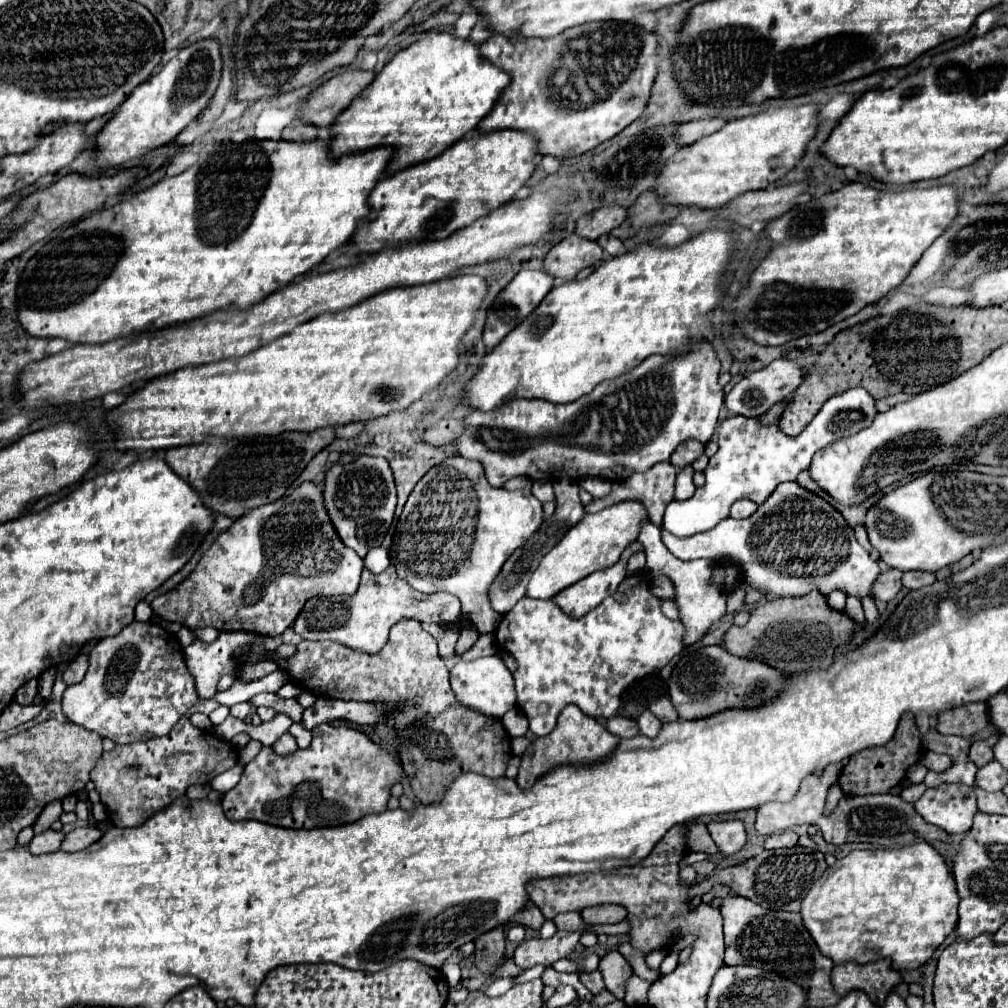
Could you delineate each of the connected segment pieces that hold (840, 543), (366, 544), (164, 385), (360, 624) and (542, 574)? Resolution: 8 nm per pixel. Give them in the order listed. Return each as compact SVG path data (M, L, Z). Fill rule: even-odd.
M786 481L776 487L776 491L758 507L758 511L746 519L724 519L712 531L698 533L680 539L666 530L661 531L661 539L678 559L690 561L695 559L714 559L714 561L730 561L736 565L744 577L744 581L762 591L772 599L784 597L802 597L810 591L820 591L822 595L842 589L846 595L864 597L870 595L870 587L874 577L878 577L880 567L870 557L870 553L856 541L854 529L846 523L840 511L836 511L828 501L814 495L812 491L804 489L796 481Z
M360 455L352 463L334 465L326 473L322 489L326 497L326 509L334 521L334 527L338 529L338 535L342 535L342 541L360 557L366 557L372 547L378 547L384 541L394 519L396 483L390 463L384 457Z
M458 275L410 289L388 289L342 313L326 313L306 325L298 325L292 333L244 357L190 365L152 379L144 389L128 397L128 403L108 415L108 421L118 425L118 449L170 449L200 443L206 435L248 437L278 435L284 431L316 431L330 425L370 421L390 411L406 409L422 399L424 393L436 389L440 381L456 369L458 343L472 327L486 293L488 283L480 275Z
M390 565L380 575L370 573L368 569L362 571L360 587L354 595L338 595L336 597L312 597L302 607L300 615L296 617L292 629L302 639L310 641L336 641L350 649L358 649L360 653L378 653L386 639L390 627L400 619L416 619L428 623L452 623L460 615L458 597L450 593L432 593L424 595L400 579L396 575L396 567Z
M620 501L612 507L606 507L598 513L586 513L586 517L574 525L556 545L550 553L546 553L538 565L538 569L532 573L526 597L548 601L554 595L558 595L562 589L574 585L576 581L584 579L586 575L610 567L618 561L622 551L638 539L638 521L646 517L646 511L638 501Z

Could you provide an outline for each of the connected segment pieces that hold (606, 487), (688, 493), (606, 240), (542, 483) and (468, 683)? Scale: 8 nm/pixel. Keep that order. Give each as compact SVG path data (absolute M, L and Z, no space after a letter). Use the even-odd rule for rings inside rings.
M600 477L580 479L580 485L582 485L594 499L602 499L602 497L606 497L606 495L612 493L612 483L606 481L606 479L600 479Z
M684 467L680 473L678 473L678 479L676 479L676 499L688 499L694 495L696 487L694 487L694 481L692 481L692 475L694 475L694 469L692 467Z
M602 235L602 237L598 237L598 243L606 251L606 255L610 255L610 257L622 253L622 241L618 237L614 237L614 235Z
M549 479L534 481L534 483L532 483L531 491L540 499L540 501L542 501L542 503L554 499L553 483Z
M498 655L480 657L474 661L460 659L450 671L450 685L452 685L456 699L462 705L466 705L478 713L484 713L488 717L502 717L510 707L516 705L514 679Z

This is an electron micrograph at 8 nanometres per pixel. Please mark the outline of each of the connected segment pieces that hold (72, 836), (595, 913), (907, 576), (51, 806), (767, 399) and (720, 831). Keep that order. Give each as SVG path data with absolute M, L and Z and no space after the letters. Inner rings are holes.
M76 827L62 841L62 851L82 851L88 845L96 843L102 837L102 831L96 827Z
M594 905L580 911L586 925L596 923L620 923L626 919L626 909L622 905Z
M906 571L902 575L902 585L906 589L920 589L920 587L932 585L934 581L936 581L934 573L928 573L928 571Z
M54 800L44 807L42 814L39 815L37 821L34 823L33 830L35 834L40 834L51 827L52 823L59 820L61 813L63 813L62 800Z
M778 359L772 361L768 367L750 373L748 377L744 377L740 383L734 385L734 389L726 395L726 407L736 413L736 415L744 415L744 417L758 417L762 413L766 413L776 401L786 399L788 395L792 395L796 391L796 387L802 383L804 377L804 369L794 363L794 361L786 361L786 359Z
M730 819L730 821L712 821L708 825L708 831L714 839L714 843L718 845L720 853L724 853L726 857L738 853L744 843L746 843L746 831L744 831L744 825L736 819Z

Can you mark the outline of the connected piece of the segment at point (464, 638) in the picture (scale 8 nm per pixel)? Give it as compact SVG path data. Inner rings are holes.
M472 627L462 629L460 637L458 637L458 643L456 643L456 653L462 655L464 651L468 651L476 643L476 639L478 639L478 631L476 629L472 629Z

